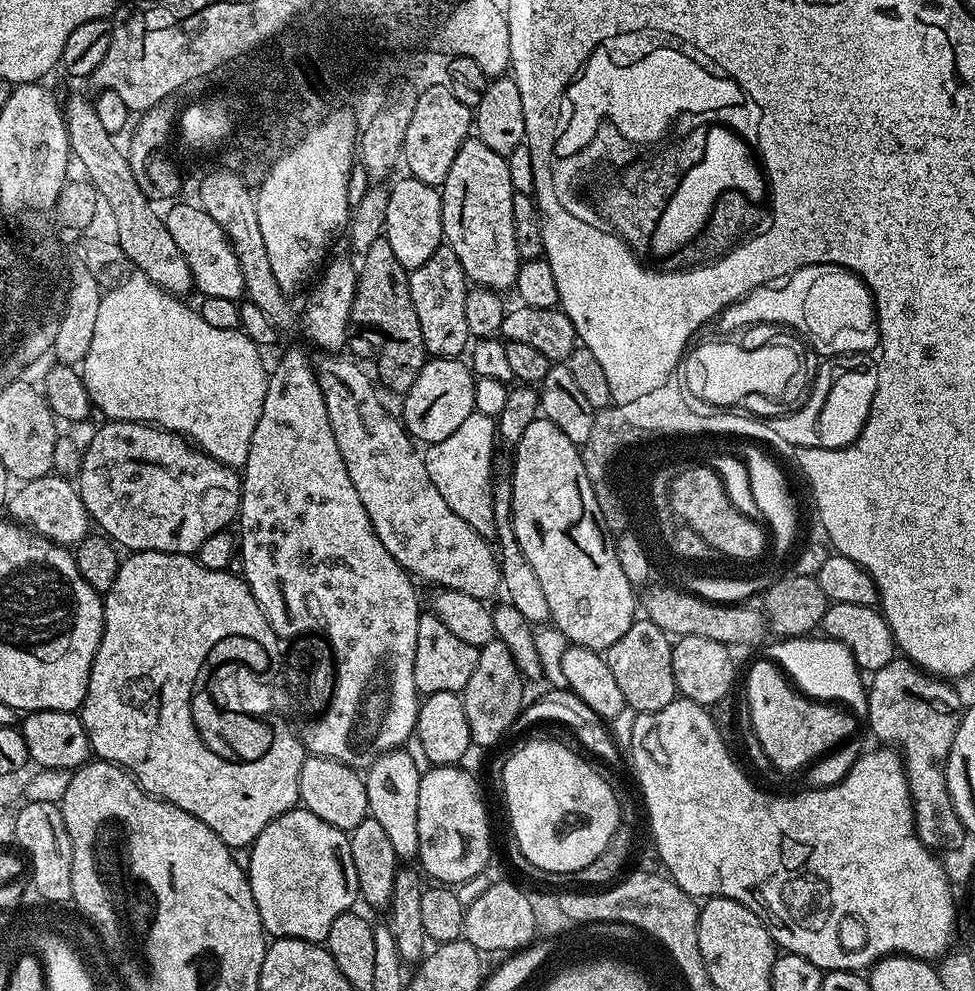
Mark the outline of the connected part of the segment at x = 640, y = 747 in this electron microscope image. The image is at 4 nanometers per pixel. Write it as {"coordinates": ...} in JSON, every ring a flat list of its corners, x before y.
{"coordinates":[[677,698,674,702,670,702,670,706,666,706,657,712,645,712,637,715,633,723,633,740,630,747,632,754,632,764,636,767,636,780,640,783,640,792,644,795,644,804,648,807,648,824,652,827,652,840,656,843,656,852,660,855,660,860,664,863,663,871,679,886,687,896,693,898,711,898,713,896,721,896,722,898,730,898,739,904,746,904,749,910,758,917,766,926,766,930,772,936,772,940,784,952,793,952,799,956,804,956,810,962,814,962,814,966,818,966,821,970,828,972,855,972,857,970,871,969,872,965,877,964,880,960,884,960,887,956,916,956,919,960,929,962,935,961,944,955,953,947,952,935,956,932,956,896,952,893,954,884,949,880,944,872,943,863,938,859,937,853,933,849,927,848,921,842,916,833,916,819,912,813,912,799,910,798,910,786,908,779,904,773,904,760,900,757,899,751,893,750,888,746,876,746,873,752,868,752,865,756,860,756,852,764,852,769,841,778,837,784,832,784,829,788,816,788,813,792,804,792,801,796,771,796,768,792,759,792,754,785,748,781,748,776,744,772,736,769,736,760,728,753,726,738,718,730,713,713,709,711,705,705,695,704,693,700]]}

